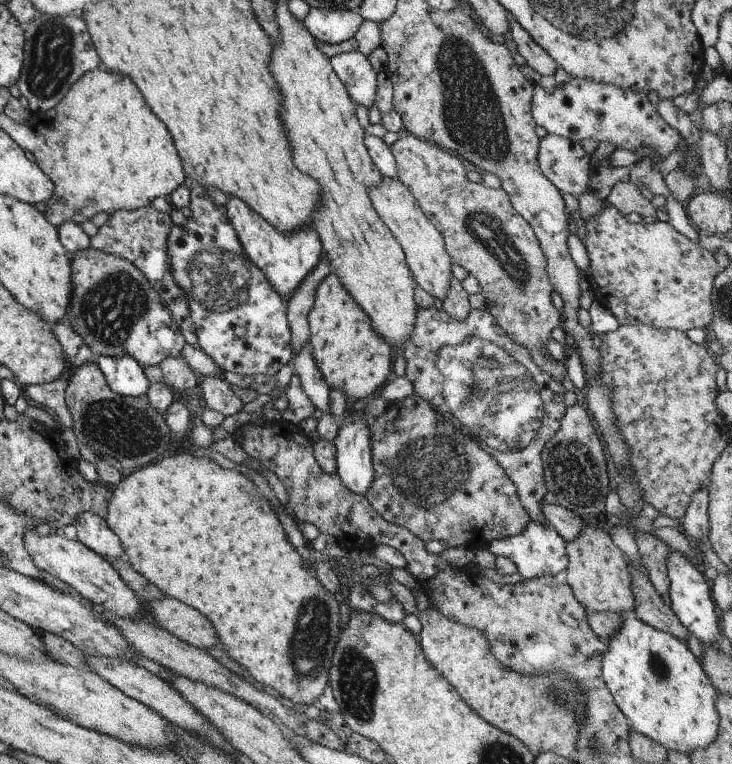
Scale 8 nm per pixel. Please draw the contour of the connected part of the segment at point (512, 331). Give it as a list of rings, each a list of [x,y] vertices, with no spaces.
[[[401,132],[398,139],[388,147],[396,164],[396,178],[410,190],[423,214],[435,230],[441,233],[451,262],[478,280],[481,294],[485,298],[485,310],[513,342],[523,345],[530,352],[532,361],[541,370],[561,382],[566,375],[565,365],[556,360],[548,361],[542,354],[550,330],[559,326],[562,320],[560,312],[551,305],[553,290],[546,273],[545,255],[538,247],[532,228],[513,210],[507,193],[501,187],[490,188],[471,182],[465,176],[466,164],[463,160],[411,133]]]

